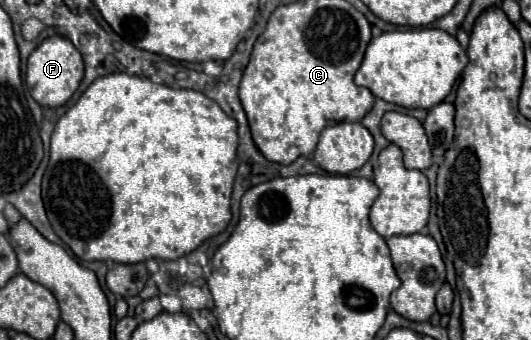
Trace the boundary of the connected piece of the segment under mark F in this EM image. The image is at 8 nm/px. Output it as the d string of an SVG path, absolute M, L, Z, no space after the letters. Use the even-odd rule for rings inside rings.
M60 35L44 39L28 57L26 65L26 85L30 89L30 95L42 105L42 107L60 107L64 105L74 91L78 89L80 81L84 77L84 61L78 49Z

